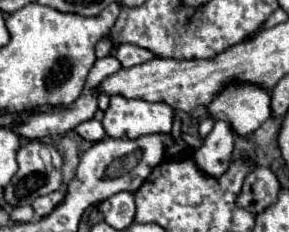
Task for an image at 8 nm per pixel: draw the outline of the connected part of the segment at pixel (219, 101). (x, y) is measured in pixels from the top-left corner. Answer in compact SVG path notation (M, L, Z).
M231 84L209 104L209 112L223 112L237 134L249 136L271 118L269 92L253 84Z

